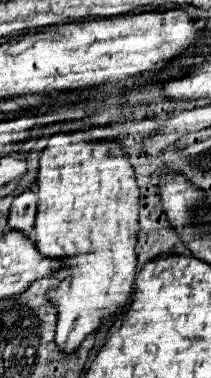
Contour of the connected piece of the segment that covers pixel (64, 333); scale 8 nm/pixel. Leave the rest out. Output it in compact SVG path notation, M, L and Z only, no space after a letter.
M77 140L65 146L47 146L41 152L37 196L37 220L31 240L43 256L75 258L65 260L61 284L49 292L49 300L53 300L53 304L57 306L55 342L63 352L73 352L89 332L99 330L103 326L103 320L115 314L119 306L125 306L129 302L137 264L135 244L139 230L139 188L129 156L119 140Z

